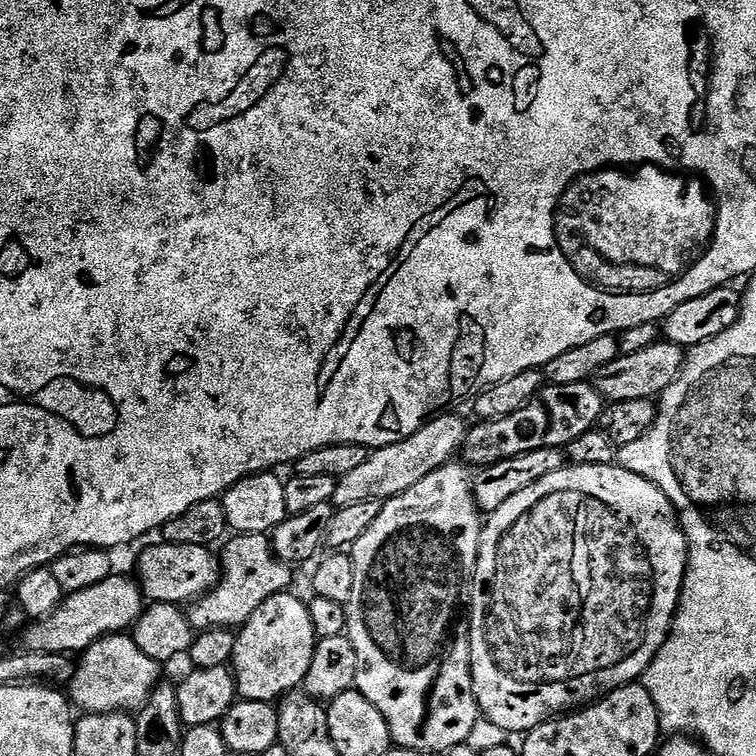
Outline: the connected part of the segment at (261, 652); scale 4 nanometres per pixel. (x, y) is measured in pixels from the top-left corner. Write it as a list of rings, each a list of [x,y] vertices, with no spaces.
[[[289,590],[274,594],[274,598],[266,598],[258,610],[254,610],[251,618],[239,629],[232,655],[231,669],[236,677],[236,691],[241,700],[279,701],[290,692],[297,691],[306,678],[306,670],[310,670],[310,662],[314,658],[317,636],[311,621],[311,610],[307,603],[300,601]]]

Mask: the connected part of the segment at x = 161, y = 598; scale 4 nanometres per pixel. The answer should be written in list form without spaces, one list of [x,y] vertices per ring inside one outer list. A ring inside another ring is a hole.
[[[159,543],[150,545],[136,564],[135,575],[138,577],[140,591],[151,603],[184,606],[199,600],[205,592],[215,588],[220,580],[221,561],[212,548]]]

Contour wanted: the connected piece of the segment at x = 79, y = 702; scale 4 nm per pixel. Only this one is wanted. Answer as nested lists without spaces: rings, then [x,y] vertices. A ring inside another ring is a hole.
[[[131,635],[103,636],[79,657],[70,685],[70,700],[81,713],[127,712],[135,714],[148,703],[150,694],[161,683],[162,666],[146,658]]]

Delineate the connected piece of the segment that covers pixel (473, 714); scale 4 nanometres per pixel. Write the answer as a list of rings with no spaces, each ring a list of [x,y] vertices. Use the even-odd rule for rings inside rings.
[[[453,462],[426,474],[418,486],[410,486],[401,496],[383,501],[378,519],[358,542],[350,549],[354,568],[354,594],[347,604],[348,624],[346,635],[354,642],[354,654],[358,654],[358,674],[355,691],[361,692],[386,718],[392,735],[392,743],[398,748],[408,748],[413,754],[420,752],[440,752],[447,754],[452,748],[459,748],[465,743],[474,726],[482,719],[482,713],[472,685],[472,655],[470,654],[470,609],[472,607],[472,576],[476,573],[476,563],[480,553],[480,534],[482,531],[482,513],[476,504],[474,476],[463,463]]]

